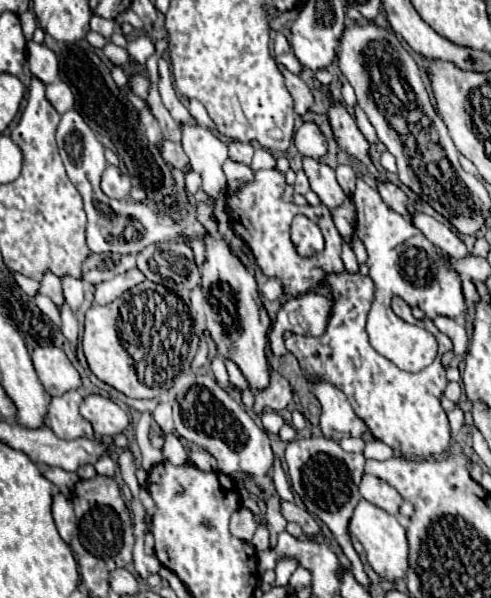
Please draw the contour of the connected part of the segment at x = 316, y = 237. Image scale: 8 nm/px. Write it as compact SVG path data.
M298 215L292 221L292 243L300 257L312 257L324 249L324 237L318 225L304 215Z

